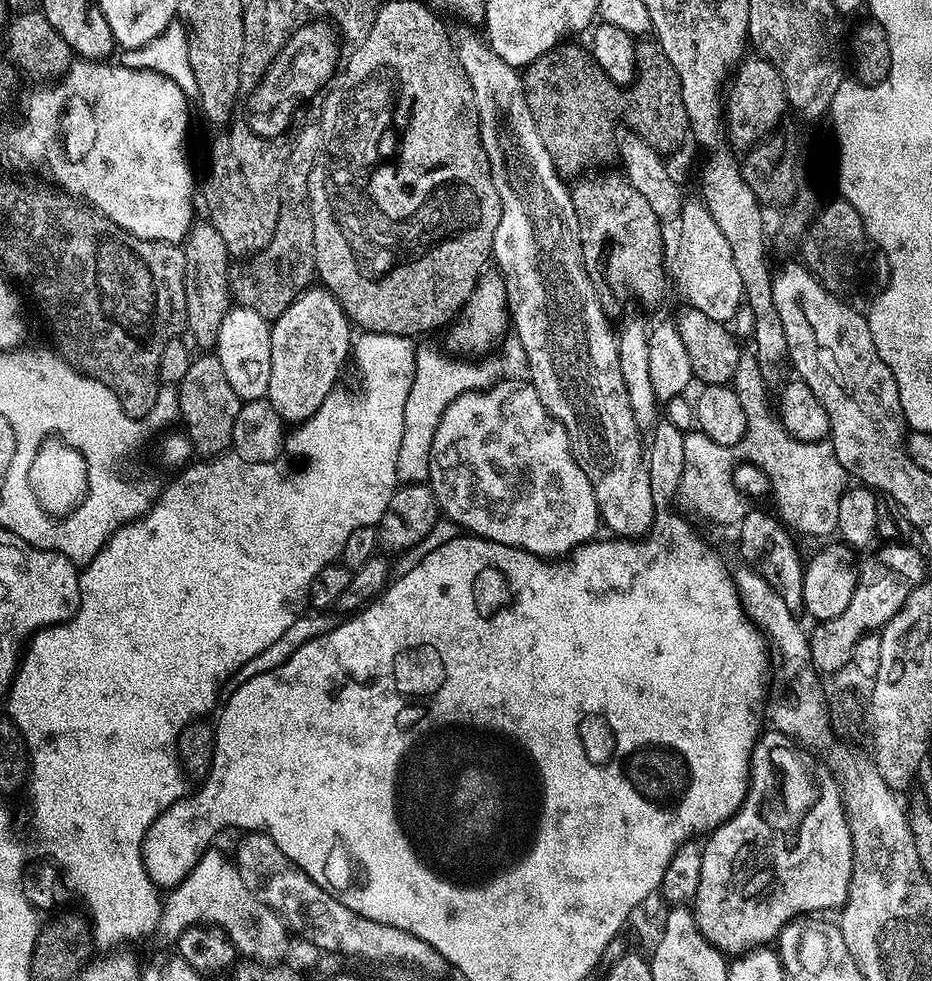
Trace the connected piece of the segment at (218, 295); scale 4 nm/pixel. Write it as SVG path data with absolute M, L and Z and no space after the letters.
M196 222L193 223L182 247L186 258L184 289L187 320L223 320L234 304L230 291L230 267L228 268L230 255L226 243L212 223Z

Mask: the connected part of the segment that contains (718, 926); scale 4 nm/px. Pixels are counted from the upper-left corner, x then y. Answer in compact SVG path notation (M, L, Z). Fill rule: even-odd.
M846 813L828 814L824 828L790 828L788 834L794 836L784 838L784 842L774 840L774 844L770 844L772 850L766 852L760 852L760 846L766 846L766 840L772 842L772 830L764 828L762 836L758 836L758 848L748 842L754 832L744 836L744 830L752 830L752 826L748 822L727 822L707 837L708 845L703 846L700 852L701 882L694 899L696 925L704 941L732 958L753 948L771 945L785 924L805 914L814 914L810 912L820 912L823 908L843 908L852 873L852 835Z

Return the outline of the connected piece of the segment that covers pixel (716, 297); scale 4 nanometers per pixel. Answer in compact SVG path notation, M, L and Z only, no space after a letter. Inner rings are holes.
M687 199L678 222L680 245L676 248L676 284L684 295L687 307L706 314L717 323L732 322L744 301L744 280L740 277L741 265L734 260L730 244L718 228L707 206L699 199Z

